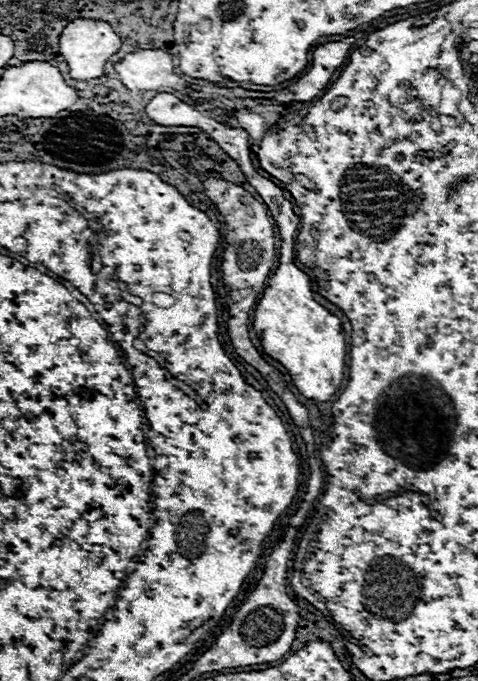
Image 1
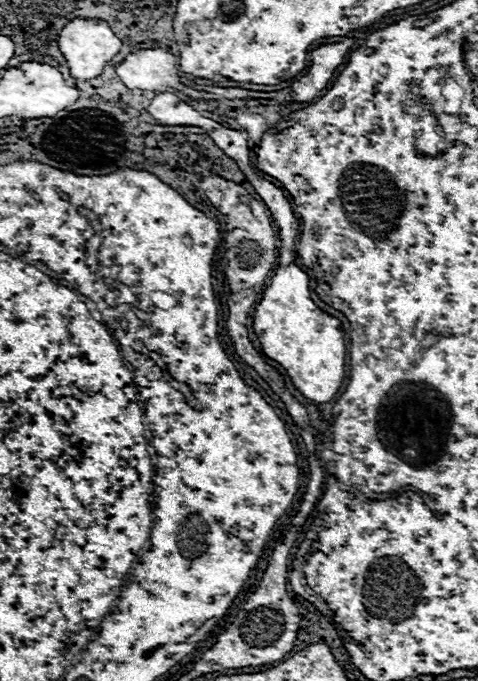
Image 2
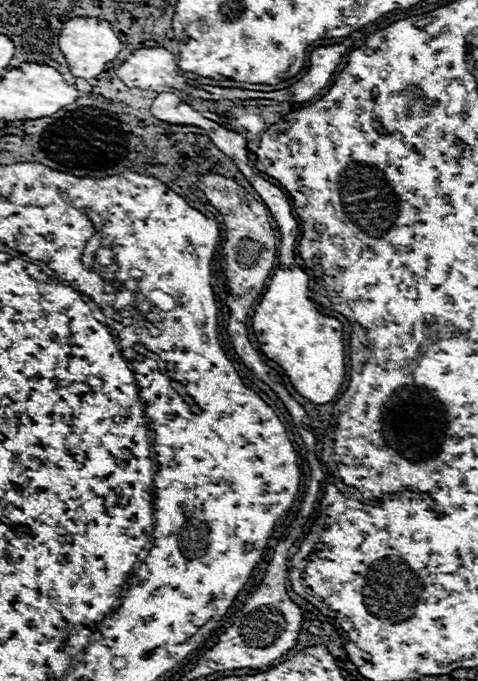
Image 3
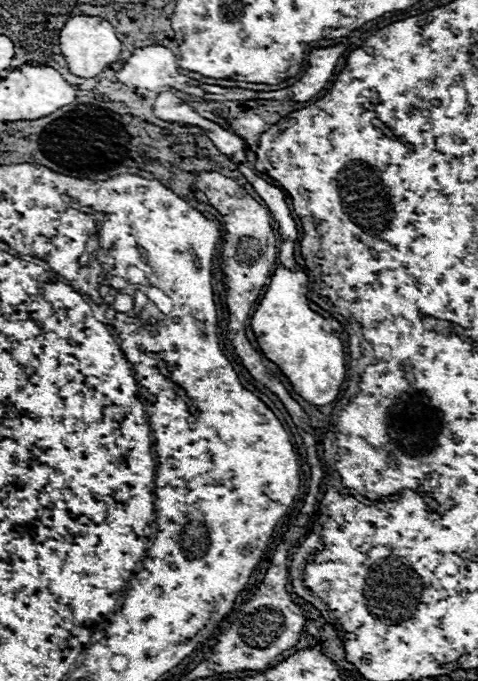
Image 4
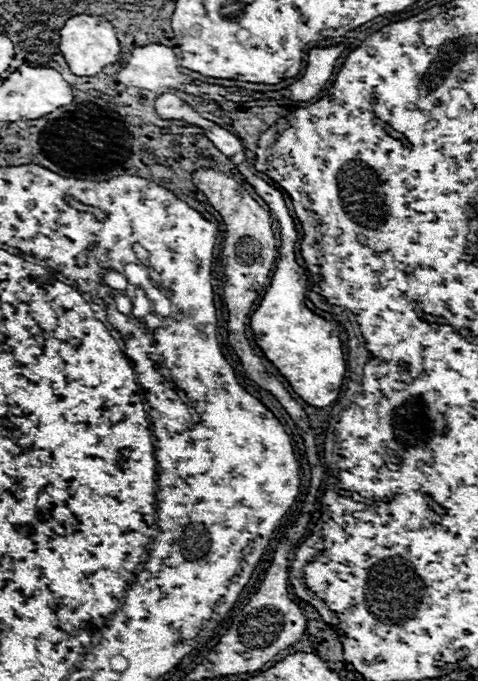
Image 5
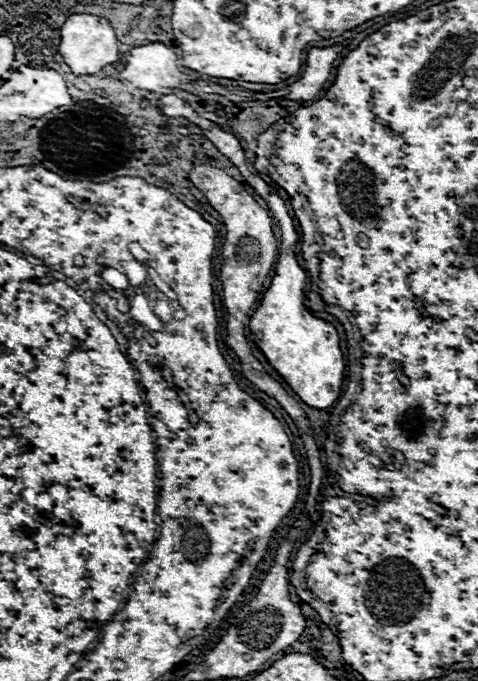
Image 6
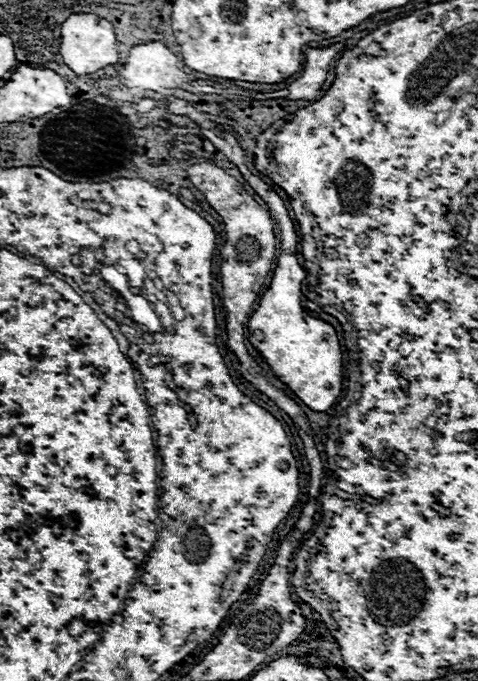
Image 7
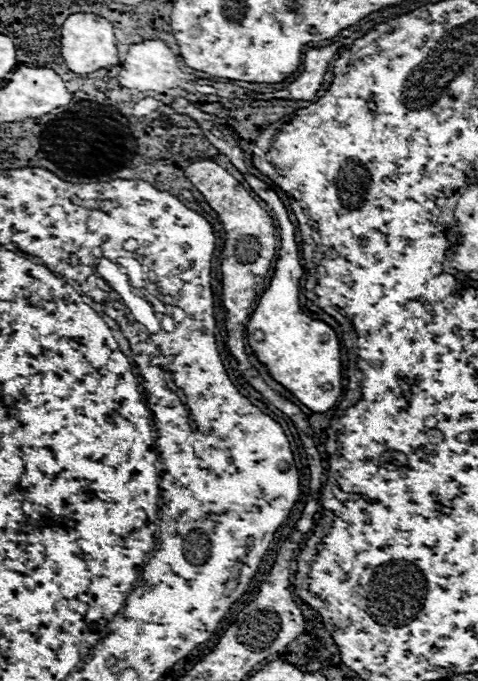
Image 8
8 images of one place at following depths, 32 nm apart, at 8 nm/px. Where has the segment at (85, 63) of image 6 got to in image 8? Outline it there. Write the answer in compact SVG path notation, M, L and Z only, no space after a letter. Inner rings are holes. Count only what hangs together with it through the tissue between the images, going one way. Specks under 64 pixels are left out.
M74 14L62 24L62 46L60 54L66 66L76 74L92 74L100 68L118 64L118 50L116 50L116 36L114 28L106 18L94 14Z

